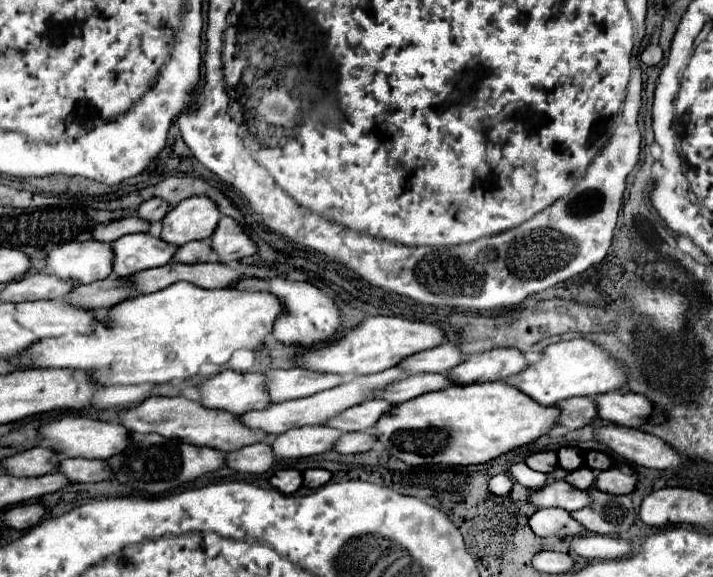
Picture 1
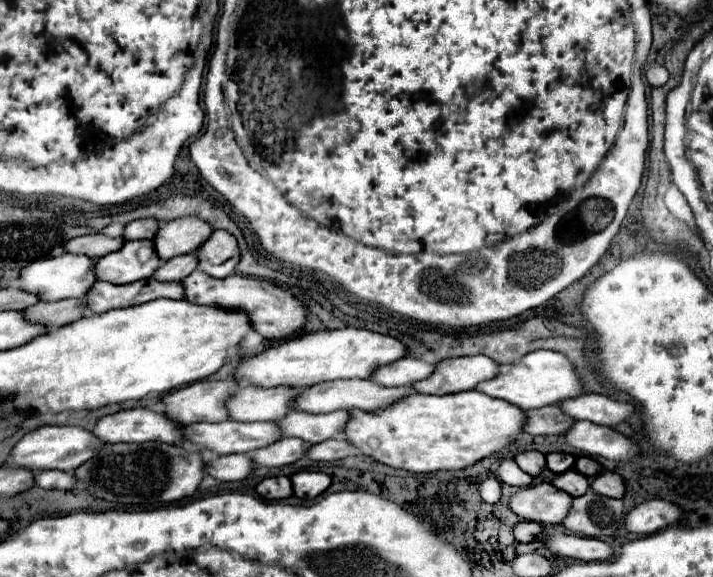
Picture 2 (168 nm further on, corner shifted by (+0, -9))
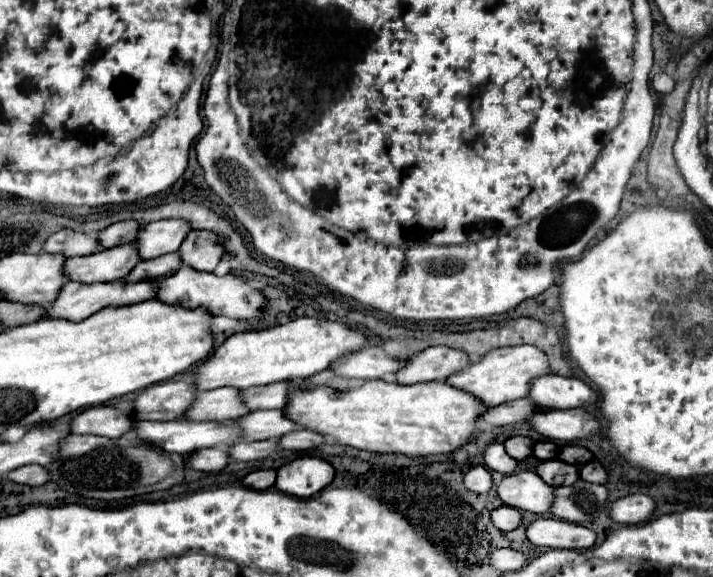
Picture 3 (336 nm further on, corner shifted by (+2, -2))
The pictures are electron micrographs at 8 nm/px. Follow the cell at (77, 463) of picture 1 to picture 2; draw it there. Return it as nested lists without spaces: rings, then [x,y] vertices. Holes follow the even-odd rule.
[[[37,471],[35,483],[43,489],[77,489],[79,479],[65,471]]]

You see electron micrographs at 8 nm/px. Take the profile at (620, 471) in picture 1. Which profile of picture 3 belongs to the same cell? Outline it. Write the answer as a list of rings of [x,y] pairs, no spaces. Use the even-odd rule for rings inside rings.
[[[589,460],[587,464],[579,466],[579,476],[587,482],[595,482],[595,484],[605,484],[607,482],[607,472],[605,468],[601,466],[599,460]]]

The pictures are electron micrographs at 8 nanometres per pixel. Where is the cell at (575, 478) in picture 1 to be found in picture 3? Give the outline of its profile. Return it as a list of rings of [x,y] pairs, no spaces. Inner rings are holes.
[[[545,460],[539,462],[535,472],[549,484],[549,486],[569,486],[579,478],[579,470],[573,464],[561,460]]]

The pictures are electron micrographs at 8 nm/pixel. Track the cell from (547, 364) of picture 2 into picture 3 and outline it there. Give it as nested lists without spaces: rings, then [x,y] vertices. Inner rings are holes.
[[[513,346],[513,348],[489,350],[477,362],[471,362],[465,370],[451,374],[445,382],[449,386],[473,394],[487,408],[493,408],[503,402],[525,398],[529,394],[529,382],[547,372],[549,372],[549,362],[545,362],[545,354],[541,350],[537,350],[535,346]]]

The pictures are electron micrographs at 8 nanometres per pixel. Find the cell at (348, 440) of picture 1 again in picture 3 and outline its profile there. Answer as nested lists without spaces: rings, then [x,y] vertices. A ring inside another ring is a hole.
[[[293,430],[277,440],[283,450],[315,450],[323,444],[323,436],[311,430]]]

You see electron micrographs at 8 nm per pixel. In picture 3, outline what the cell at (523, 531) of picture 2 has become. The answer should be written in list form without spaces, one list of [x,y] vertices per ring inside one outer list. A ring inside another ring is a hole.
[[[499,506],[491,510],[491,522],[501,532],[511,532],[521,524],[521,512],[511,506]]]

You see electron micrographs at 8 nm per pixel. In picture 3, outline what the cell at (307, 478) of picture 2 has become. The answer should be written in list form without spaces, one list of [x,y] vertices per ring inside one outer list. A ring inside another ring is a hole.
[[[301,456],[277,470],[275,488],[297,498],[309,498],[329,486],[333,478],[335,468],[327,460],[317,456]]]

